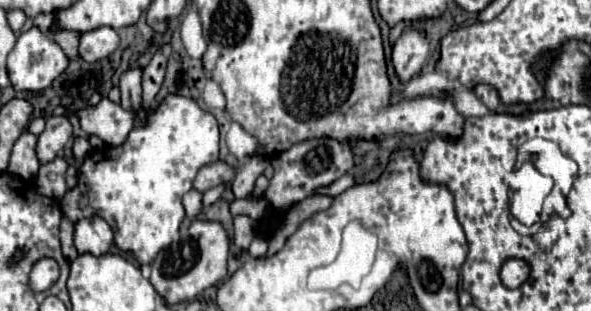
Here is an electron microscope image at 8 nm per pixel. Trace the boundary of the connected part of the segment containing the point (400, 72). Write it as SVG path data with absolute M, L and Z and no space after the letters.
M403 32L393 46L393 68L399 82L411 80L421 72L423 62L429 52L429 42L423 32Z

